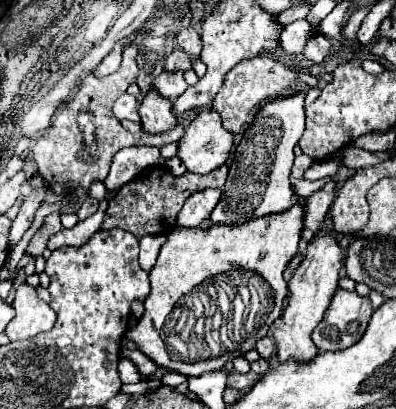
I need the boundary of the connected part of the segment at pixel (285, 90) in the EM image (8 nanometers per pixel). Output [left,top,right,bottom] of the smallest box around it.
[212,56,296,134]

